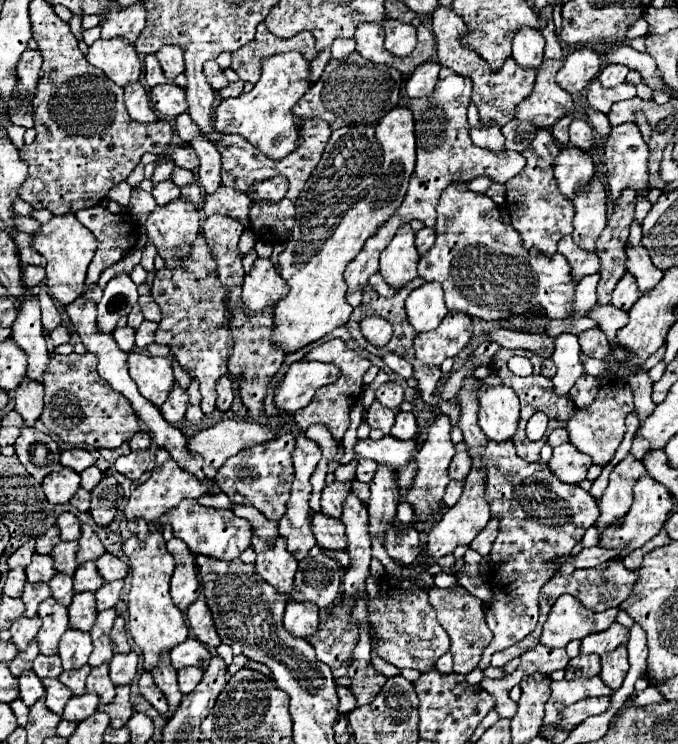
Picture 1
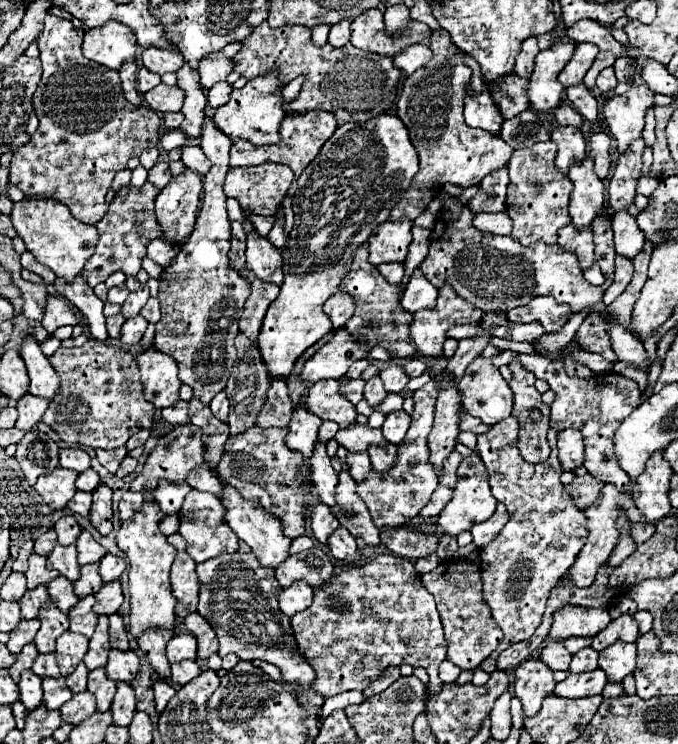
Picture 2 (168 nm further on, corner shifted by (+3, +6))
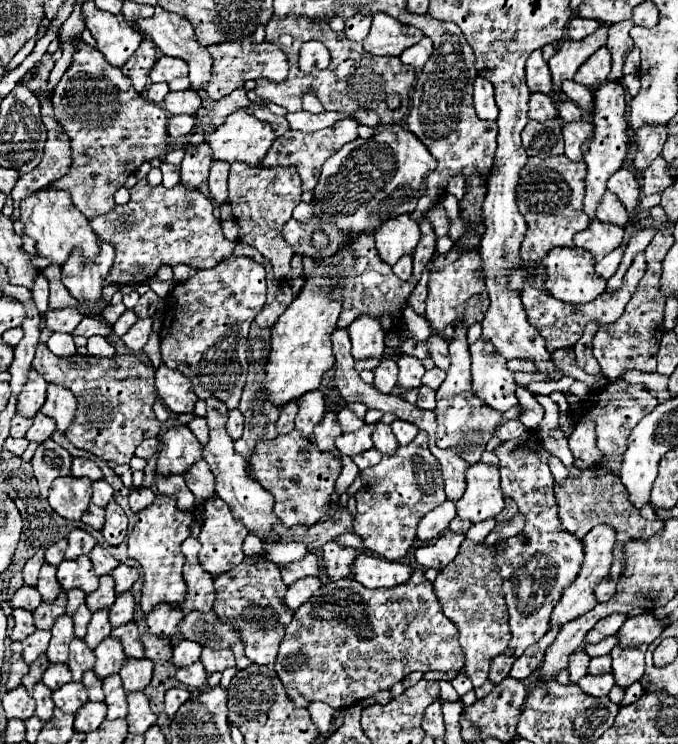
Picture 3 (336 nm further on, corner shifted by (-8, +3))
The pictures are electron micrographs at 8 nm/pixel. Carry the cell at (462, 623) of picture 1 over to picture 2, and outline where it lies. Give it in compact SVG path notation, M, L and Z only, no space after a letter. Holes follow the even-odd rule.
M443 560L439 566L421 576L423 586L435 596L437 610L445 628L447 638L447 658L461 670L475 670L479 664L499 646L503 632L493 622L489 606L485 606L481 596L481 572L467 560Z

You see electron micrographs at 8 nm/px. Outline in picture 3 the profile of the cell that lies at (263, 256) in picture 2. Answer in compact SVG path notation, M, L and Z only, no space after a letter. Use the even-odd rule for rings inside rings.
M234 163L230 167L228 203L240 227L238 241L260 251L260 255L264 255L272 263L276 277L286 277L286 273L290 271L290 259L294 251L282 237L282 225L292 217L294 207L300 203L300 185L302 181L294 167L248 167L244 163Z

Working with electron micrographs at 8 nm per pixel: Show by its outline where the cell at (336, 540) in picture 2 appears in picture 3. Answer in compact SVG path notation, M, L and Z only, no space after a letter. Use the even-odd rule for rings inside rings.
M358 555L354 561L354 579L368 589L392 589L406 583L412 575L412 567L398 561L384 561L374 555Z

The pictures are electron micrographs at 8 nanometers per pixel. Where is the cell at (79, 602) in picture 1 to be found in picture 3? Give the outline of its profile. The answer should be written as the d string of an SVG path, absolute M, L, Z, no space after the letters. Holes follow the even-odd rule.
M108 611L94 613L88 623L88 633L86 633L84 641L90 649L96 649L100 645L100 641L104 641L110 635L110 631L112 631L112 625L108 623Z

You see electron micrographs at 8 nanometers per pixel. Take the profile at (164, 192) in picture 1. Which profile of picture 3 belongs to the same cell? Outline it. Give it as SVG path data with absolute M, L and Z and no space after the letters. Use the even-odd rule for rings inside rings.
M162 163L160 169L162 169L162 175L164 175L164 181L162 181L164 187L176 187L180 183L180 167L178 165Z

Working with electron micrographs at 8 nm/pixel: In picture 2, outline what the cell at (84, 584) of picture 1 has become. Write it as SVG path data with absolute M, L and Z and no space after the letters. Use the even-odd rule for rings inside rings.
M87 564L87 566L81 566L81 578L77 582L73 582L73 588L75 588L75 594L81 598L85 594L95 594L101 586L103 586L103 580L99 576L99 566L97 564Z

